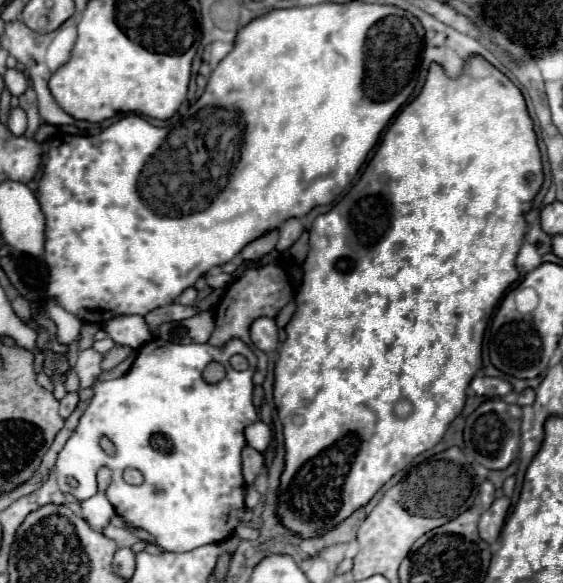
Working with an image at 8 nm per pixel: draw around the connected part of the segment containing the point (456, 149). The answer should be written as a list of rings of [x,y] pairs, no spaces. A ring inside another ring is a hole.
[[[470,55],[462,75],[454,79],[448,77],[438,63],[430,65],[420,95],[408,107],[404,107],[386,129],[380,147],[366,165],[360,181],[338,205],[314,219],[310,229],[310,251],[304,261],[304,279],[296,295],[298,309],[286,325],[288,337],[278,353],[278,363],[274,369],[274,403],[284,425],[286,443],[286,467],[278,489],[278,517],[290,531],[298,533],[300,537],[316,537],[318,533],[342,523],[350,513],[366,505],[394,473],[410,465],[416,455],[440,443],[448,425],[460,415],[466,401],[466,389],[476,371],[482,367],[482,340],[492,311],[504,291],[518,279],[514,261],[526,233],[524,207],[536,197],[542,183],[542,157],[536,143],[534,123],[528,115],[520,89],[482,55]],[[296,415],[302,417],[300,423],[292,419]]]

